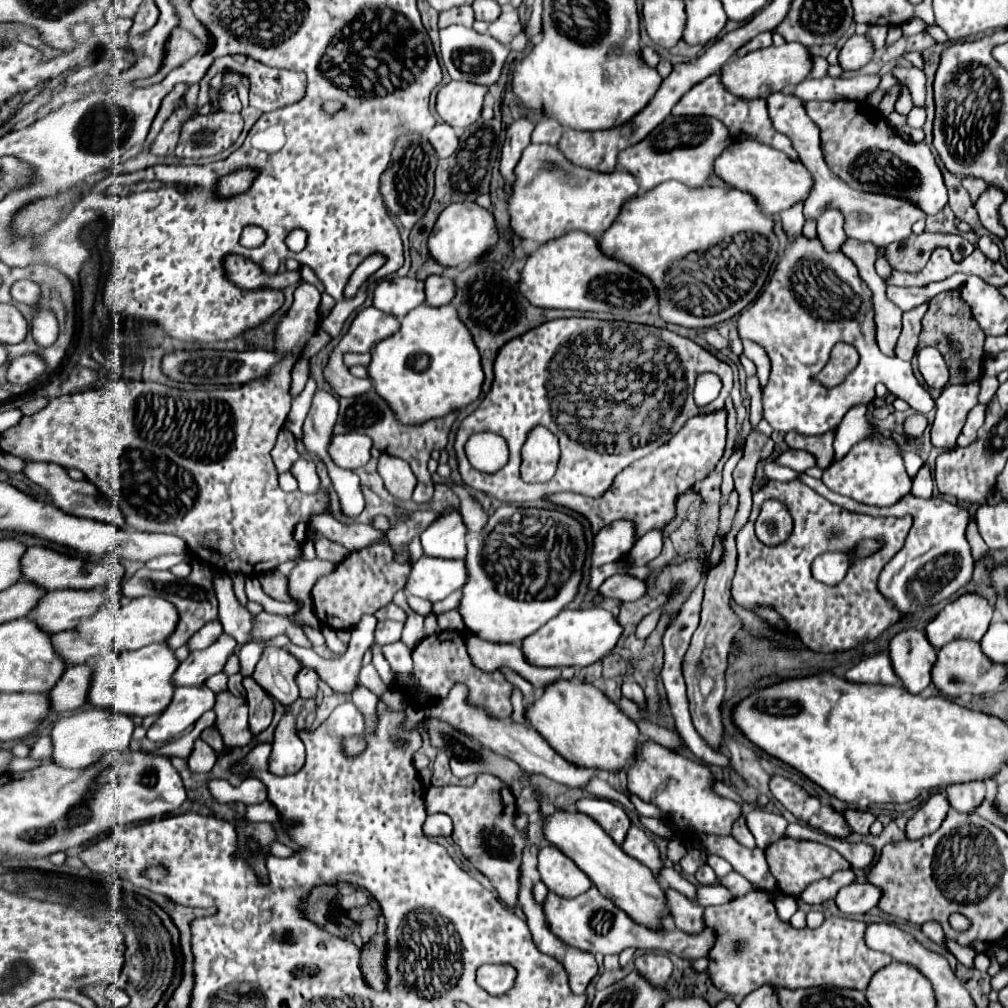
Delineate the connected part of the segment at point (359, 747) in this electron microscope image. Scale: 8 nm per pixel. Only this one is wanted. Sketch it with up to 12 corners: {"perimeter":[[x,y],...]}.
{"perimeter":[[341,738],[345,754],[365,750],[365,738]]}

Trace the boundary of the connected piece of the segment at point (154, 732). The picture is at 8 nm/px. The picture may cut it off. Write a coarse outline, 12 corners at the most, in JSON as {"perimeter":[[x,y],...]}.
{"perimeter":[[205,684],[177,688],[173,702],[147,730],[169,742],[213,710]]}

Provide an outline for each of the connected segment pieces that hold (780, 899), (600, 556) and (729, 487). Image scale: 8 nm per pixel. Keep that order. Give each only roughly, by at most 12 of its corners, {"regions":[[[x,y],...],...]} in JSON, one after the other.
{"regions":[[[791,896],[775,898],[781,920],[790,920],[797,912],[797,900]],[[629,520],[595,534],[593,566],[625,558],[637,540]],[[738,437],[735,452],[724,465],[720,508],[734,490],[732,473],[742,458],[745,442]]]}

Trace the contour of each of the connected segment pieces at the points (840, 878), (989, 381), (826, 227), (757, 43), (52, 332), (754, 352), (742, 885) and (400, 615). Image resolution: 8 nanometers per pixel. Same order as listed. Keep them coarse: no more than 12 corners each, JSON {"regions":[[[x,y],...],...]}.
{"regions":[[[853,870],[809,884],[799,898],[821,904],[855,880]],[[995,376],[981,378],[979,404],[987,404],[999,388]],[[831,208],[817,220],[825,252],[839,252],[847,236],[841,212]],[[771,32],[757,34],[737,50],[737,56],[745,56],[771,46]],[[39,310],[31,334],[39,346],[53,344],[59,334],[55,315]],[[743,340],[743,354],[755,362],[757,378],[763,388],[769,378],[765,350],[751,340]],[[729,872],[717,878],[731,896],[745,896],[757,890],[741,874]],[[395,604],[375,612],[377,620],[405,622],[407,614]]]}

